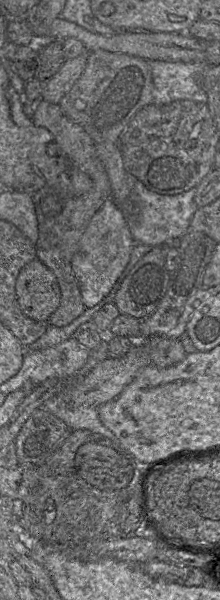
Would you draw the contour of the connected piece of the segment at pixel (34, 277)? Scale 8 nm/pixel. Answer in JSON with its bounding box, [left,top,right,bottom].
[16,259,61,321]

